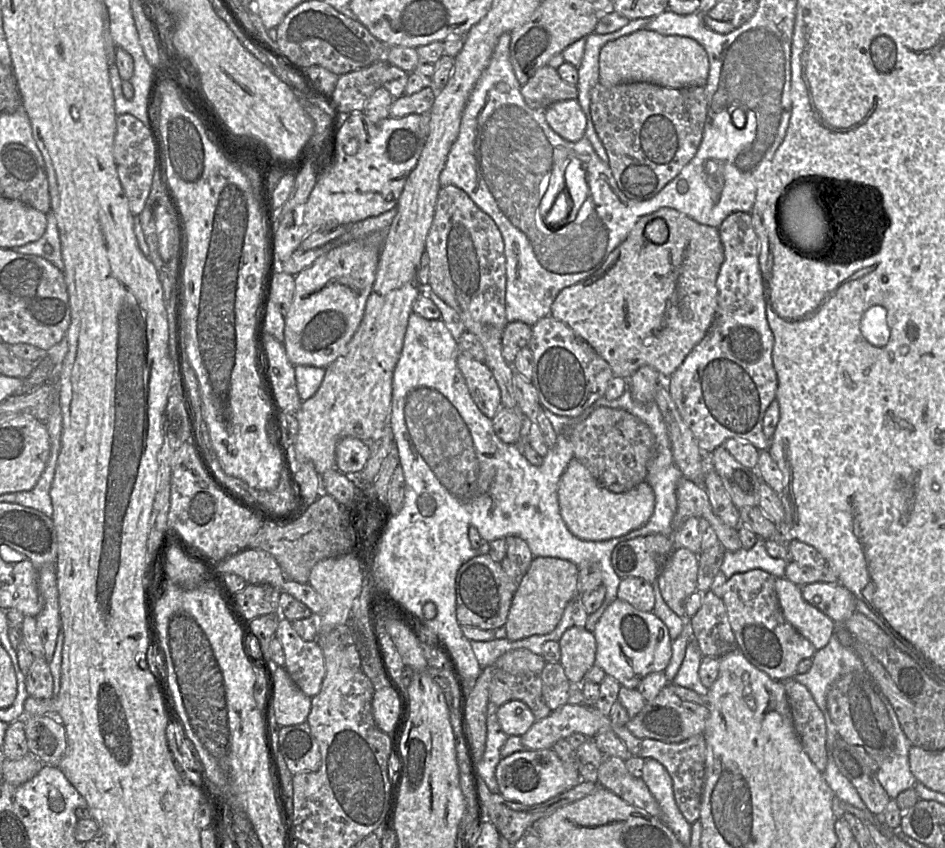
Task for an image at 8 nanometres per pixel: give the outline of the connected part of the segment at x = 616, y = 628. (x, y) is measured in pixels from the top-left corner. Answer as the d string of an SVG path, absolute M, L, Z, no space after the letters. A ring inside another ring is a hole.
M616 599L604 611L597 622L593 635L596 640L595 665L608 676L613 677L622 687L636 689L640 681L650 673L663 672L671 659L671 639L665 624L652 612L642 612L627 602Z

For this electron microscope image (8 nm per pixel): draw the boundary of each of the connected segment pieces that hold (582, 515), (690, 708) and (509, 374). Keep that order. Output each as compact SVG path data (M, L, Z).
M573 458L560 478L558 502L562 519L574 536L586 541L604 541L643 527L653 514L655 496L646 482L625 493L614 493L602 486L581 462Z
M664 687L641 711L630 718L625 727L637 738L654 739L666 743L678 743L692 736L703 734L709 711L705 706L683 701Z
M447 185L438 193L432 225L426 238L430 258L429 285L463 321L485 351L485 365L500 389L502 406L517 410L522 418L517 446L528 443L531 420L519 410L514 386L515 370L502 355L502 332L506 319L506 258L502 235L492 218L483 212L462 189Z

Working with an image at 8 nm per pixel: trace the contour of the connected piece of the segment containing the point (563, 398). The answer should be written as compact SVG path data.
M550 315L532 326L528 344L533 354L531 383L537 390L541 407L556 415L576 417L605 397L614 373L610 365L565 323Z

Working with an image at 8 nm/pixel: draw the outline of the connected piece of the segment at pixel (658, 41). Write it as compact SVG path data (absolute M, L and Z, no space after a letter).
M646 29L606 43L599 54L599 84L605 87L634 82L647 82L667 88L705 87L709 70L708 54L696 40L684 36L664 36Z

